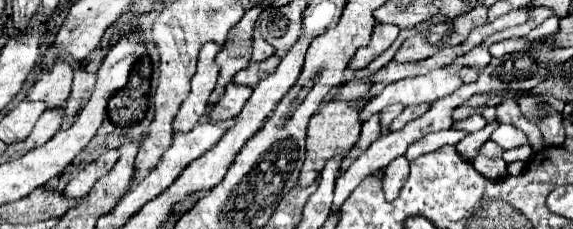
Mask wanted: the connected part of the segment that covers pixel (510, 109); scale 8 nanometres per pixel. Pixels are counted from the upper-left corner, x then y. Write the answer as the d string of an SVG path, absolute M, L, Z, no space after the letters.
M504 100L504 102L500 102L500 104L496 106L496 120L498 120L500 124L510 122L512 126L520 128L520 130L528 136L528 140L530 140L530 144L532 144L532 150L540 150L540 148L544 146L544 140L540 138L540 130L536 130L536 126L532 126L532 122L528 122L528 120L520 114L520 108L516 108L516 102L514 102L514 100Z

